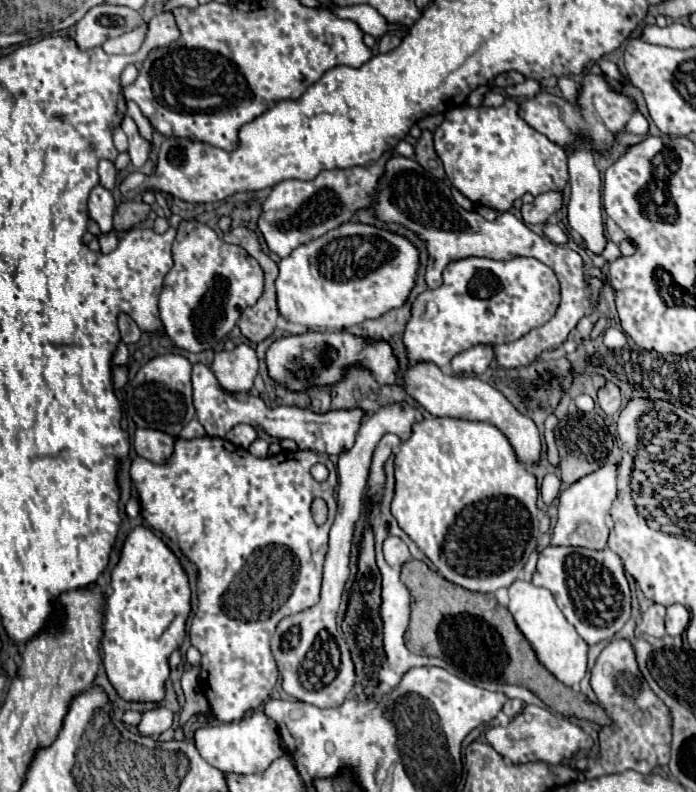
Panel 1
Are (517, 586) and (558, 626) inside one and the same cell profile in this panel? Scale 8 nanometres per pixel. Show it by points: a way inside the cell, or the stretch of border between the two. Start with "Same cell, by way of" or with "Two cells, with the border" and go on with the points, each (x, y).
Same cell, by way of (537, 607)

